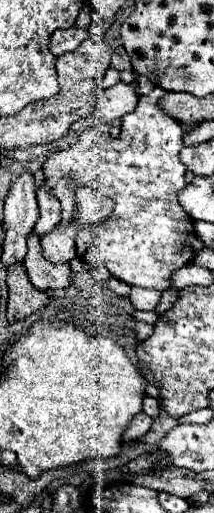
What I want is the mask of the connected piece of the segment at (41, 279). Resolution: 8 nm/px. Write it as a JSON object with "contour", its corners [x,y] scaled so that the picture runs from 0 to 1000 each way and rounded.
{"contour":[[[164,456],[136,460],[126,476],[136,476],[136,491],[117,499],[107,519],[145,542],[145,554],[164,561],[192,561],[192,565],[313,561],[332,554],[332,542],[341,542],[322,515],[220,511],[192,495],[192,476],[182,476],[182,464]]]}

